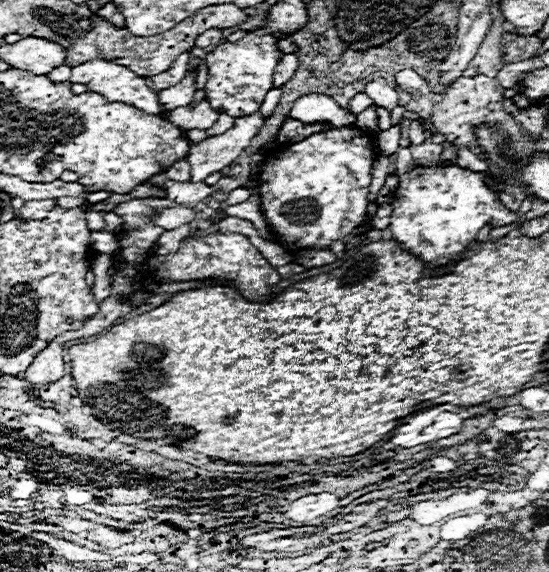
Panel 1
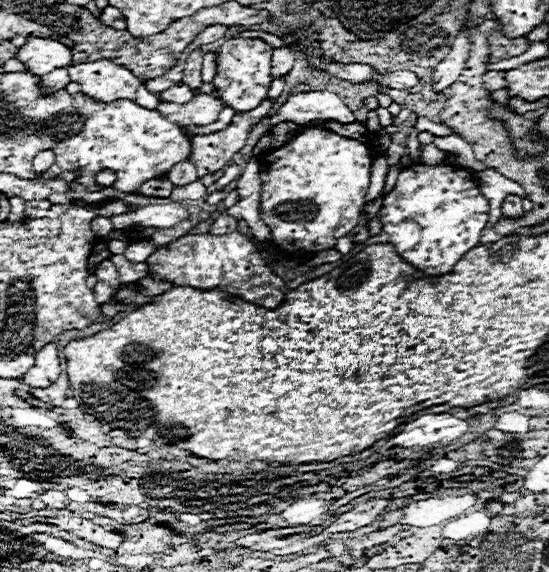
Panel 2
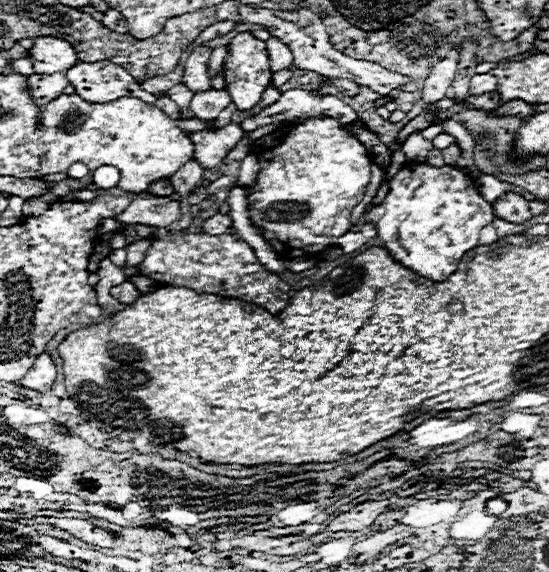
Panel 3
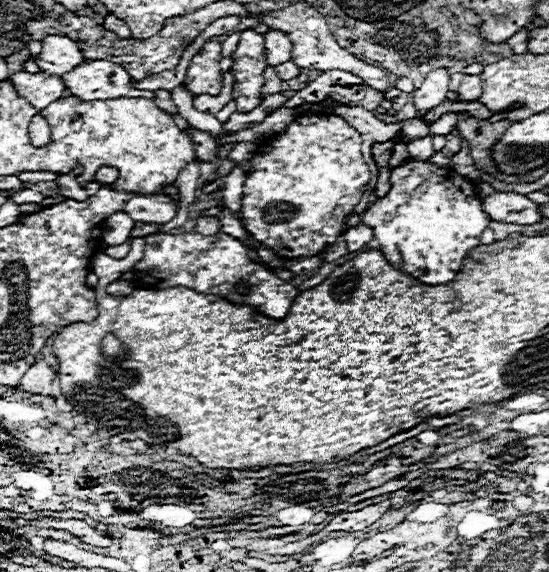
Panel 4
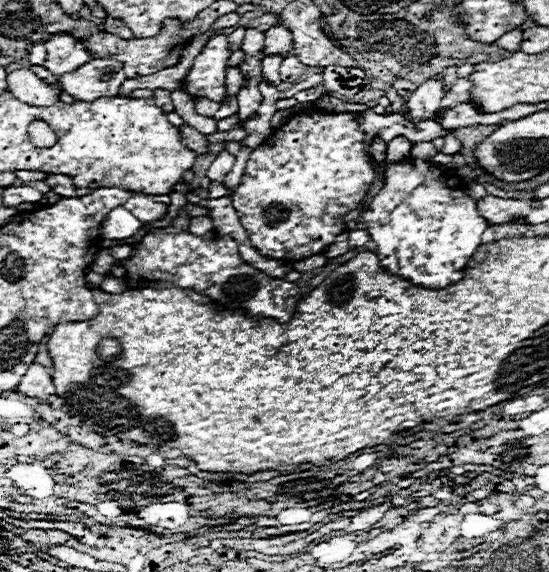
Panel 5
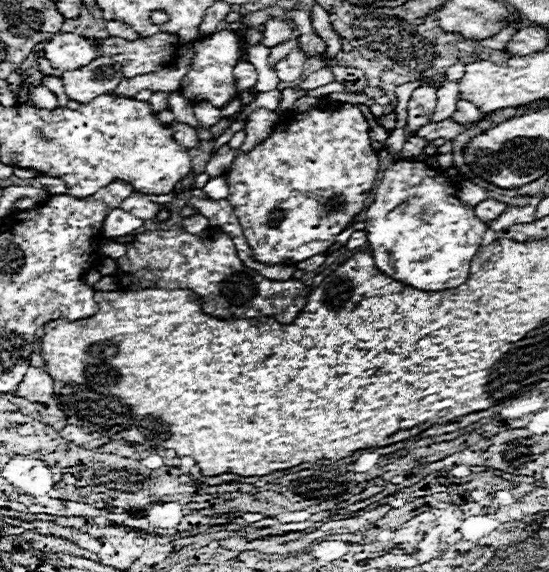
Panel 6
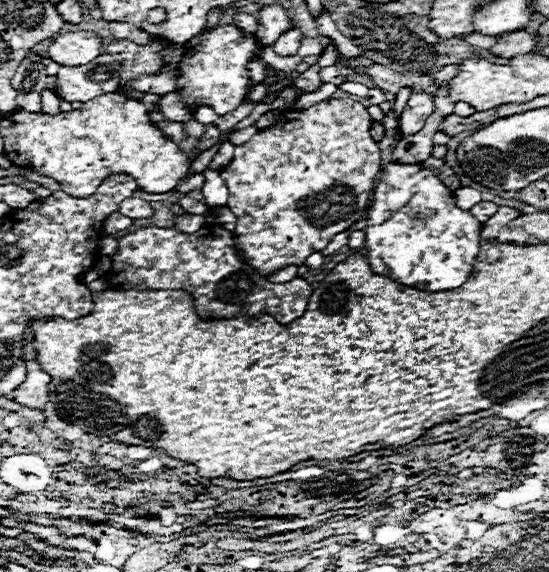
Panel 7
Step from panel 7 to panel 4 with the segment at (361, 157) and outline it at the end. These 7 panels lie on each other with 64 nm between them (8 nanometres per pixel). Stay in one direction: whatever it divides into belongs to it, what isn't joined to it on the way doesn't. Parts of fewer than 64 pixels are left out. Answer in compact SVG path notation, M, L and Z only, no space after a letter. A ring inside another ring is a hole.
M306 114L296 120L280 134L260 144L258 152L250 158L252 170L244 182L242 196L242 222L248 234L270 248L278 258L292 260L320 254L328 244L336 242L342 234L344 216L354 210L364 190L372 182L368 164L362 158L362 134L354 130L342 116L334 114Z

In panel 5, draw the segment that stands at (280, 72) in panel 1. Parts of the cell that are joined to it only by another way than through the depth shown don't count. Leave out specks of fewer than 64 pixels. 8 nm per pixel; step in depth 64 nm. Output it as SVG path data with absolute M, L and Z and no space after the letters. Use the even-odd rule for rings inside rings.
M276 24L268 28L264 34L266 34L266 42L264 42L266 54L276 54L276 52L288 54L292 50L292 34L290 30L286 30L286 26Z

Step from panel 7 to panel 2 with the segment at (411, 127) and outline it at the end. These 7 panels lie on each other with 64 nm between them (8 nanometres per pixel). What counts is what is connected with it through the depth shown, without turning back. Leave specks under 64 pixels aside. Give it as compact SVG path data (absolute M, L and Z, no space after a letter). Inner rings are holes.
M466 22L466 32L458 34L452 50L448 52L448 56L434 68L432 72L432 92L434 94L442 94L444 88L448 88L450 84L454 84L458 80L458 76L464 70L464 62L468 58L468 50L470 50L470 34L468 34L470 22Z

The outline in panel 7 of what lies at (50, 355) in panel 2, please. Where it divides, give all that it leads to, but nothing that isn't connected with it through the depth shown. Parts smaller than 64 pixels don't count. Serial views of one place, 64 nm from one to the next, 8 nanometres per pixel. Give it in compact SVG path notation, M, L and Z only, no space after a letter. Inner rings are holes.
M30 370L22 386L18 386L18 390L14 390L10 396L22 406L42 410L48 402L48 384L50 384L50 376L46 372Z

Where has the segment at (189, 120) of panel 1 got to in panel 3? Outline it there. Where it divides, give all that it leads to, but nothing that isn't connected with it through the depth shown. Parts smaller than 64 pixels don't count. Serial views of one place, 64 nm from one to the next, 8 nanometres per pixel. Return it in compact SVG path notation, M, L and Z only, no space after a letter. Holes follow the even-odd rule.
M208 90L206 94L194 94L192 98L192 112L202 118L202 120L210 120L216 118L228 104L230 104L230 94L228 90ZM160 94L158 100L156 100L154 104L156 104L164 114L168 114L170 118L174 118L174 120L180 118L180 108L178 108L178 106L176 106L176 104L166 96L166 94Z

